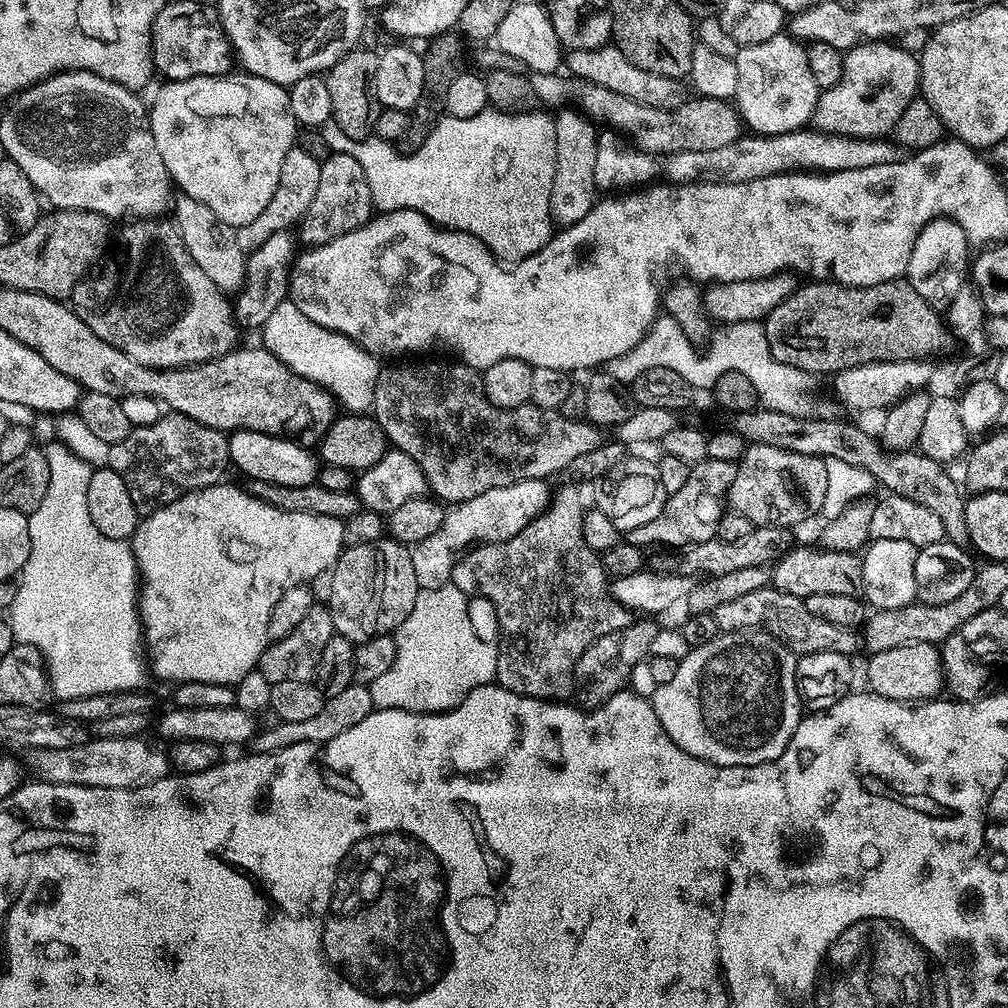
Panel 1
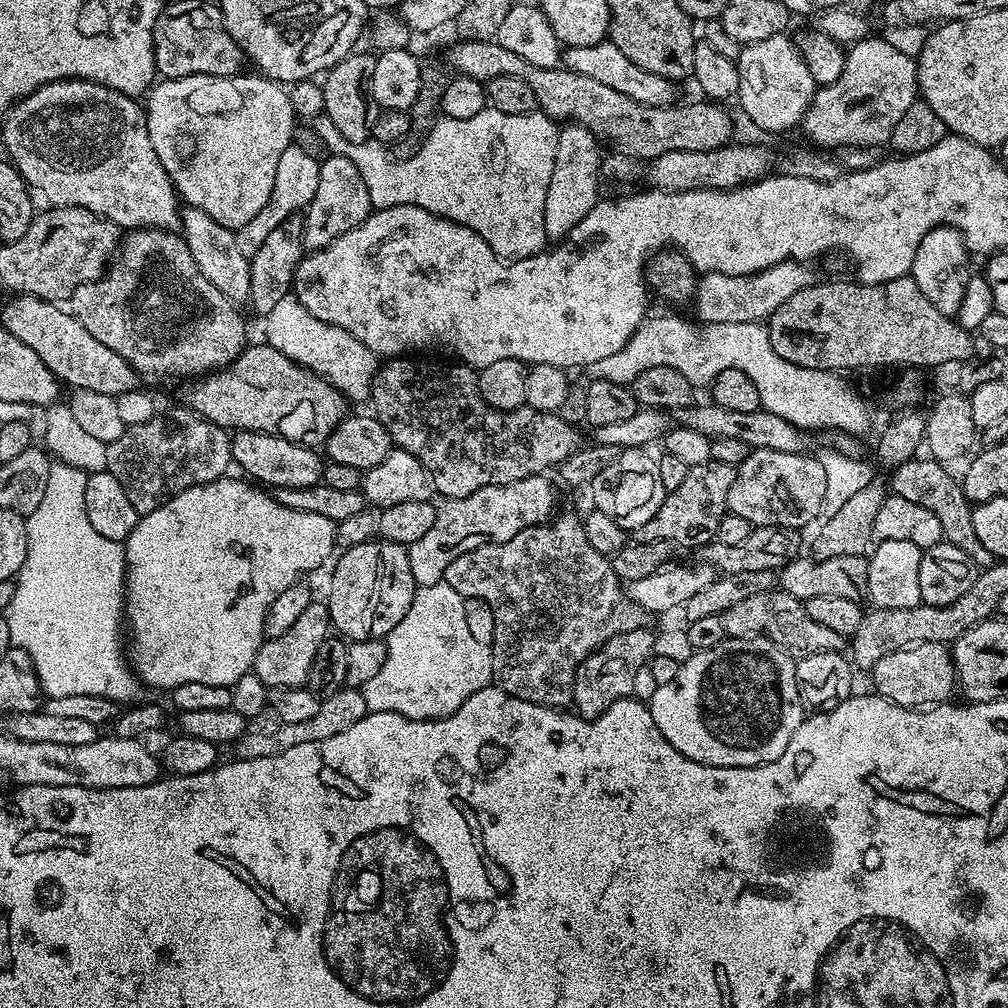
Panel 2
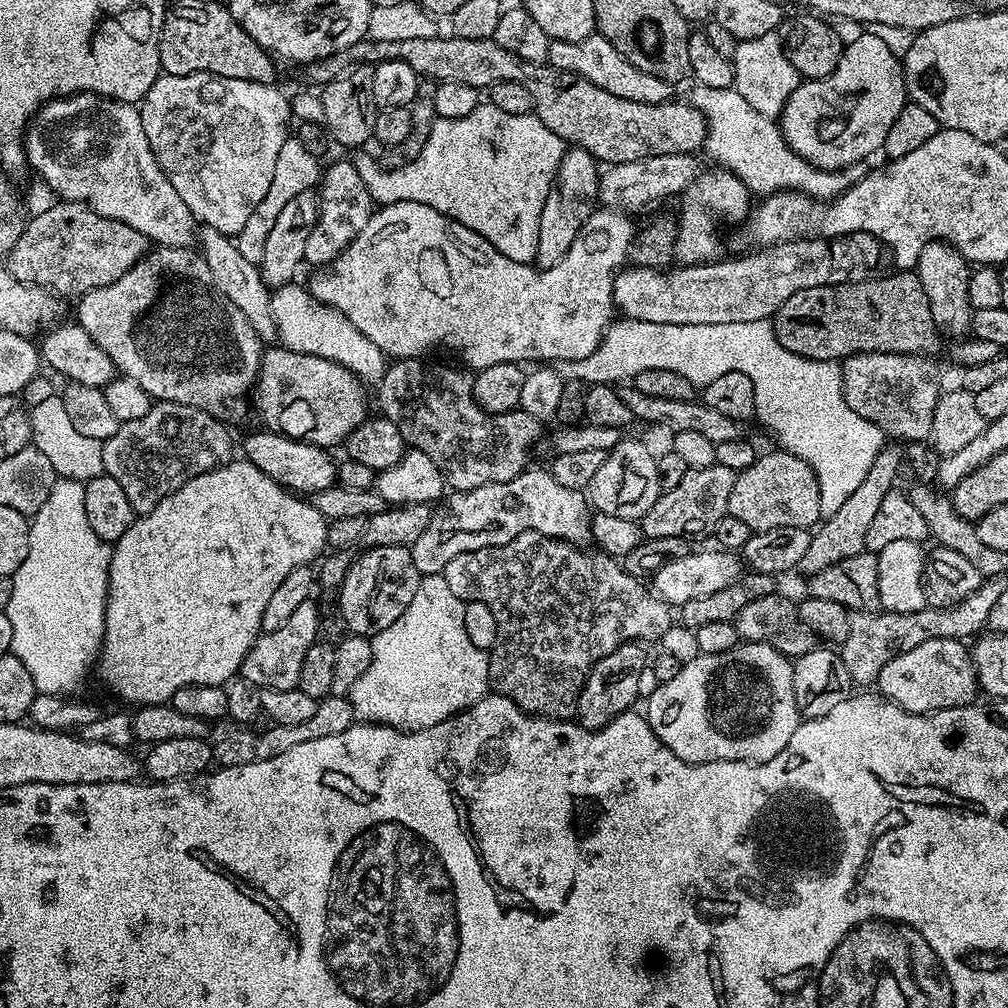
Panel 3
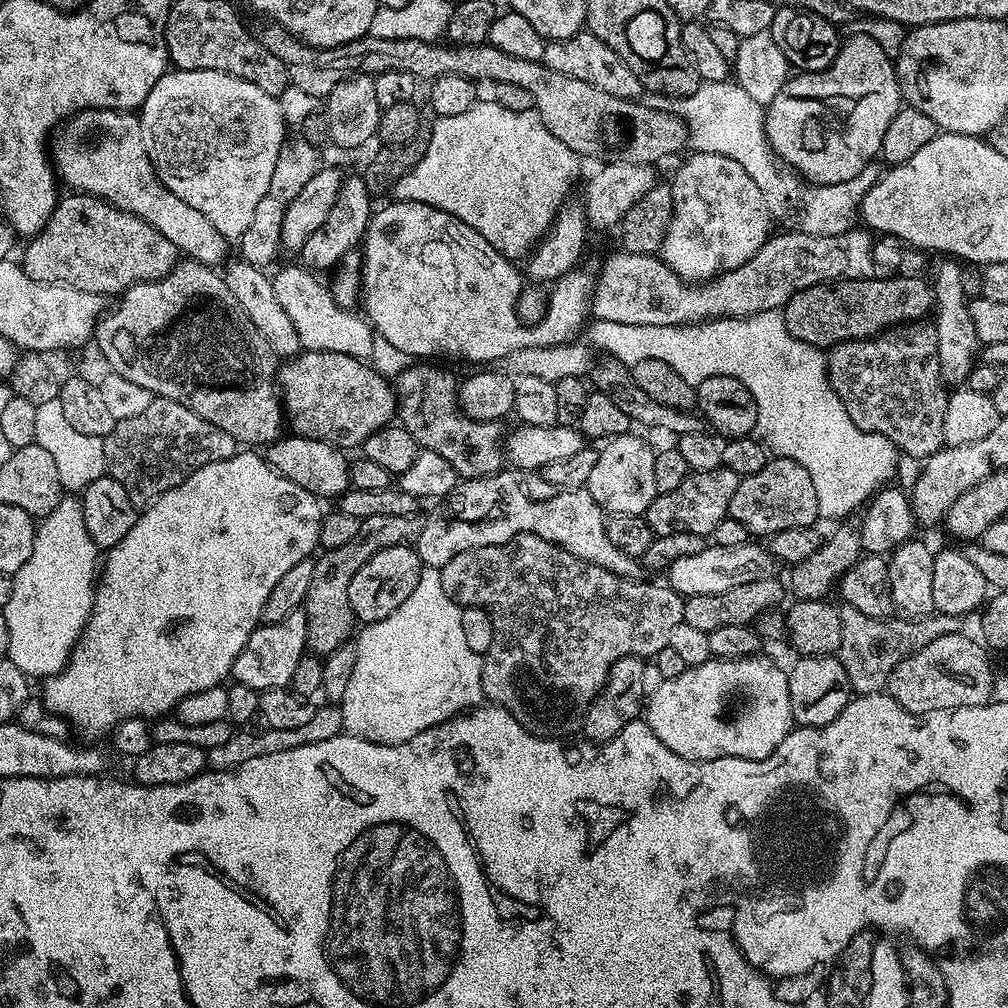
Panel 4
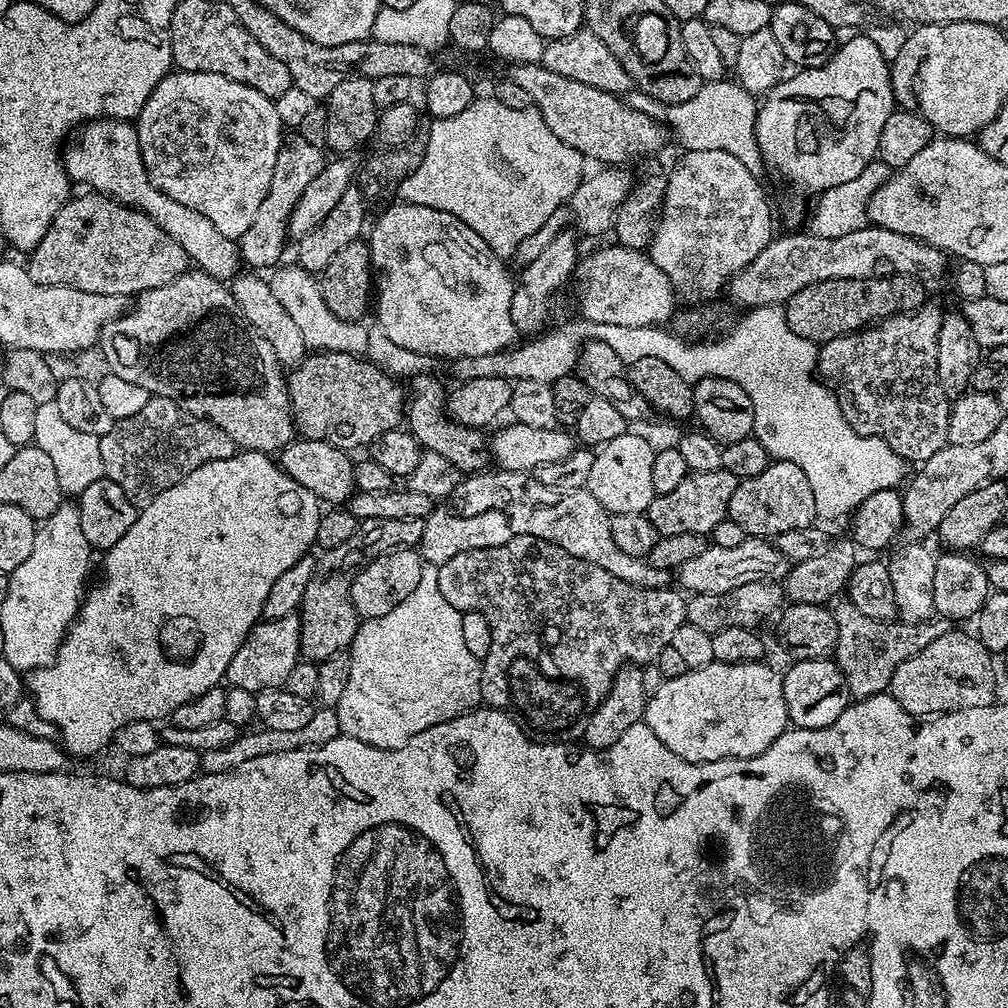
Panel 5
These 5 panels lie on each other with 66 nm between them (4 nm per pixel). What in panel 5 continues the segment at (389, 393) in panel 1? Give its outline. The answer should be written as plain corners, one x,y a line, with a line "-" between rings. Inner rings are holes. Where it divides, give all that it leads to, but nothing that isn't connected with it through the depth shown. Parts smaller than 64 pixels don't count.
421,374
410,380
410,395
406,400
406,428
414,434
421,449
442,454
454,462
462,474
483,472
490,464
490,440
481,429
467,428
448,414
448,392
436,374

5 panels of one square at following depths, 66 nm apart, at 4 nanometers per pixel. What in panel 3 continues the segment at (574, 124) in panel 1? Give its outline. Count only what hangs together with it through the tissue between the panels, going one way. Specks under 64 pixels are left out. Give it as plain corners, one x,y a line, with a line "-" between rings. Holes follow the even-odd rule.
575,146
565,151
559,170
556,171
556,182
553,184
542,210
542,222
538,228
538,254
535,263
540,268
549,268
561,261
562,256
574,246
580,228
592,217
600,195
600,174
598,161
586,150

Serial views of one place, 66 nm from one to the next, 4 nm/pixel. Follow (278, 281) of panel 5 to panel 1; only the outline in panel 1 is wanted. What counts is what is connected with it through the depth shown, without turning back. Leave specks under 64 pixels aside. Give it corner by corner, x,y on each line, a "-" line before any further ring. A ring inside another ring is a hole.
290,302
282,303
262,329
263,347
280,359
291,372
324,389
345,413
364,414
374,402
376,379
382,364
364,348
359,348
350,338
326,330
306,318

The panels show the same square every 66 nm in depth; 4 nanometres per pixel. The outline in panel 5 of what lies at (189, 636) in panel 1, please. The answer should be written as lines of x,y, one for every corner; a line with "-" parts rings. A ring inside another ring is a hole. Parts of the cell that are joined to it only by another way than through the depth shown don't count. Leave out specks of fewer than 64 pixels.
247,450
237,451
235,456
222,458
218,462
206,462
206,466
198,466
194,474
186,474
182,482
170,486
170,490
162,490
162,494
158,494
147,506
139,509
134,526
130,526
130,530
126,530
126,534
103,553
104,569
100,572
100,581
87,589
80,611
56,651
56,659
46,668
35,669
26,680
27,691
28,688
32,691
29,693
31,699
36,701
38,714
56,725
58,740
65,753
69,757
92,756
95,752
102,751
107,744
111,745
116,733
130,722
160,722
163,716
165,719
169,713
178,710
182,702
190,702
190,698
206,694
206,690
217,683
216,676
225,677
230,658
234,658
246,634
261,619
266,594
270,594
270,586
274,586
278,577
285,570
290,570
290,566
294,566
298,558
313,551
321,515
321,501
317,500
314,494
310,494
306,486
294,482
294,478
288,475
271,455

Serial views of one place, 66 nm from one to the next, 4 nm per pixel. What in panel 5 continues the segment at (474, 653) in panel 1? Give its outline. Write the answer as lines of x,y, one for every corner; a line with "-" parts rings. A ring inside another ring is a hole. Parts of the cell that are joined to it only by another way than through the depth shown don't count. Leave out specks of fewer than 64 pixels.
425,563
414,594
410,594
406,602
398,602
390,614
364,620
354,634
350,682
346,682
346,690
335,706
343,735
375,748
401,748
414,734
422,734
422,730
430,730
430,726
438,726
438,722
471,712
481,703
481,661
466,650
466,641
462,639
462,613
442,598
436,570
437,565

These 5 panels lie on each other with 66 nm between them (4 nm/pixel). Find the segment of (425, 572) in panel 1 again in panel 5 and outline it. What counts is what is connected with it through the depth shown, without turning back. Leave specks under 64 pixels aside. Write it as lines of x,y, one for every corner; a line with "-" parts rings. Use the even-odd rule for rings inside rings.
485,470
461,479
460,485
445,496
443,501
433,507
432,513
424,517
424,529
418,545
418,551
429,564
442,565
450,562
454,554
462,554
475,548
489,548
510,542
515,536
533,536
534,539
545,540
556,544
562,550
574,554
574,558
590,562
594,566
602,566
606,574
614,574
614,578
622,578
622,582
630,582
639,588
666,588
673,583
673,573
658,570
658,566
650,566
647,559
631,556
614,543
610,534
610,513
586,490
575,492
555,492
550,486
542,486
535,475
526,472
505,472
503,470

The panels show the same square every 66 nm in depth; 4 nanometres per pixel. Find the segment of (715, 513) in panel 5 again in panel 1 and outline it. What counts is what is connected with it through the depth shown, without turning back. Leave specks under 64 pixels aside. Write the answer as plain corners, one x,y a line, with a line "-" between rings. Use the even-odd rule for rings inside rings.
709,459
691,465
690,478
686,478
686,483
678,490
678,494
669,496
668,501
662,506
662,514
646,522
646,526
638,526
627,532
627,543
641,546
665,544
668,548
684,550
691,545
716,538
718,522
726,511
728,491
734,482
736,466
737,462

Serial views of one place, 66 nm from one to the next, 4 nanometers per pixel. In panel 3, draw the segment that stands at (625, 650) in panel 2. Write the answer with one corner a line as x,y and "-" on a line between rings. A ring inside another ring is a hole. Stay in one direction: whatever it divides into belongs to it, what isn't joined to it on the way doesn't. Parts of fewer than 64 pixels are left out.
633,642
618,646
606,658
602,658
590,670
586,682
580,691
575,719
589,730
605,728
614,718
629,711
640,696
640,679
646,676
650,664
649,653
644,653
639,643

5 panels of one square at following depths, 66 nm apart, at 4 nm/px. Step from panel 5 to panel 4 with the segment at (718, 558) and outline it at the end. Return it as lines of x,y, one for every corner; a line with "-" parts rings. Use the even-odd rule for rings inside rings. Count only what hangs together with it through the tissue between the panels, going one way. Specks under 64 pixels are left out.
756,542
742,546
705,546
702,554
689,554
687,558
678,558
674,566
666,573
666,580
679,596
690,597
698,594
722,594
722,590
734,590
746,582
758,582
758,578
776,576
777,561
765,548
759,548

